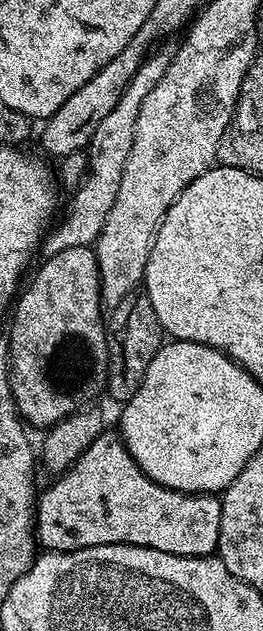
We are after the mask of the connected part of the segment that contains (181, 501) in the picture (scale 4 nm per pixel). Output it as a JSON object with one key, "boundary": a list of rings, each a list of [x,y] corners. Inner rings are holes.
{"boundary":[[[105,430],[73,464],[55,477],[48,489],[39,493],[34,509],[36,538],[41,549],[73,552],[90,546],[129,544],[162,550],[179,556],[211,556],[218,549],[222,522],[220,500],[212,494],[179,492],[154,482],[140,469],[115,431]]]}

